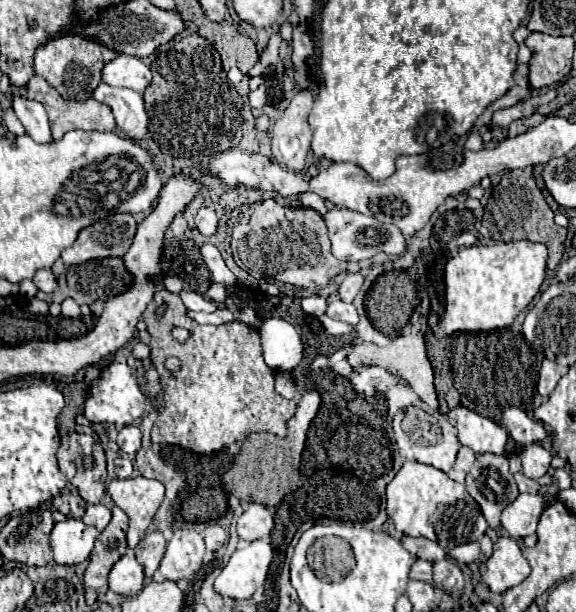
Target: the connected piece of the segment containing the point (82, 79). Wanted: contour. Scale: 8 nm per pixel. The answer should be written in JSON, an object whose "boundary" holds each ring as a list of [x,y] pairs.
{"boundary":[[[67,32],[67,34],[45,40],[35,50],[35,72],[43,76],[61,96],[75,98],[75,100],[87,100],[93,88],[101,82],[101,68],[105,66],[105,62],[113,60],[115,56],[117,52],[107,48],[99,40],[81,36],[75,32]]]}

